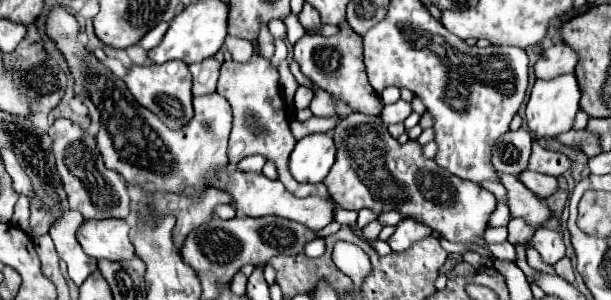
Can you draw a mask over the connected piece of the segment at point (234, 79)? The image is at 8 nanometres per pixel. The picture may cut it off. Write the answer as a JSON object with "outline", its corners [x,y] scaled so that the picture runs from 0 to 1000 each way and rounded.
{"outline":[[[416,143],[416,183],[406,210],[376,203],[376,210],[363,217],[360,263],[357,263],[357,310],[373,330],[373,343],[380,350],[380,377],[383,377],[383,423],[376,443],[376,490],[373,490],[373,530],[380,550],[386,550],[396,523],[406,523],[406,517],[419,517],[419,510],[432,517],[435,530],[445,530],[452,543],[455,597],[465,610],[465,623],[478,650],[484,650],[484,657],[520,650],[520,657],[540,663],[540,643],[530,610],[498,617],[498,610],[488,610],[475,583],[471,523],[484,483],[484,463],[471,423],[465,330],[455,297],[455,237],[442,217],[442,203],[435,203],[422,183],[419,143]]]}

